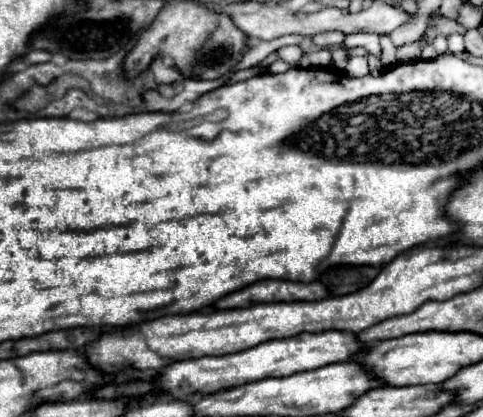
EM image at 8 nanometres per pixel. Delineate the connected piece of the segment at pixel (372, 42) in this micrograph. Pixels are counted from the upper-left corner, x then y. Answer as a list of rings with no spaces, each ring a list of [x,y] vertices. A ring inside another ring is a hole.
[[[354,33],[354,35],[348,35],[348,37],[344,39],[344,47],[346,47],[346,49],[364,47],[364,49],[370,51],[372,55],[380,55],[378,35],[374,35],[374,33]]]

